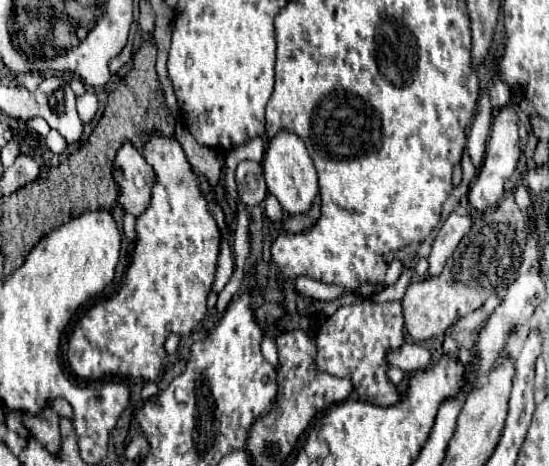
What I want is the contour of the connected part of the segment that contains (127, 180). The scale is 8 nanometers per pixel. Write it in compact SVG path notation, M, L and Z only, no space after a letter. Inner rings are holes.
M125 143L115 157L115 179L121 187L119 203L125 211L141 215L151 201L151 189L155 185L155 171L143 159L143 155Z

